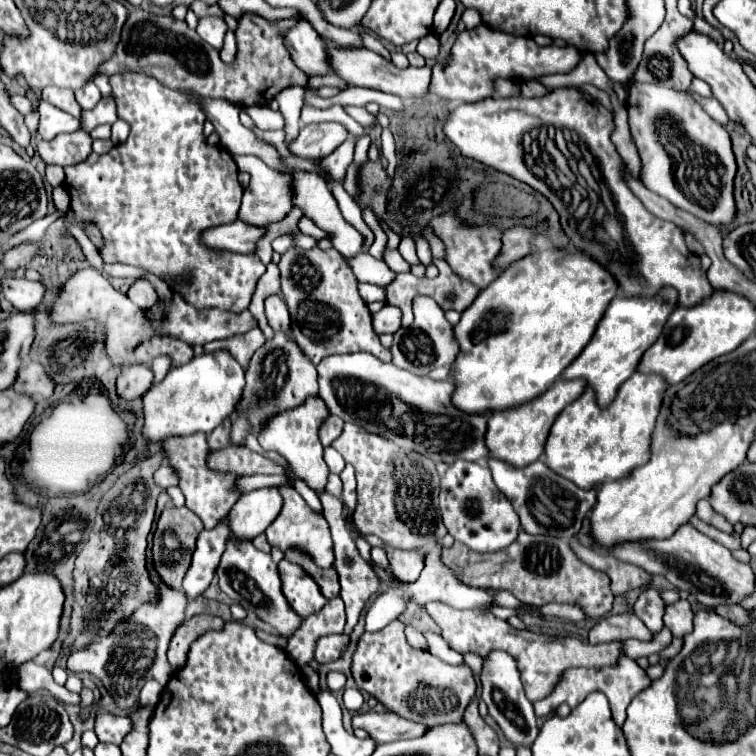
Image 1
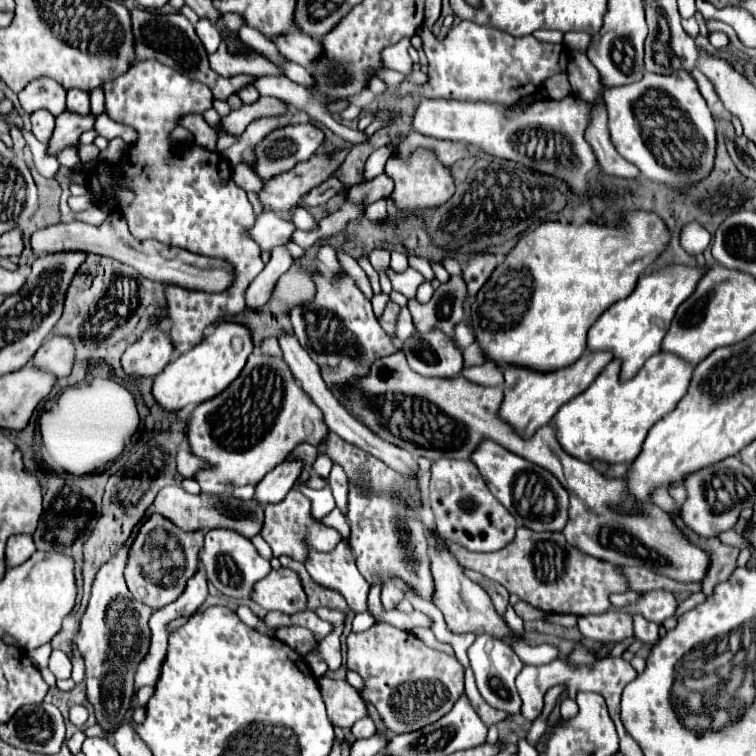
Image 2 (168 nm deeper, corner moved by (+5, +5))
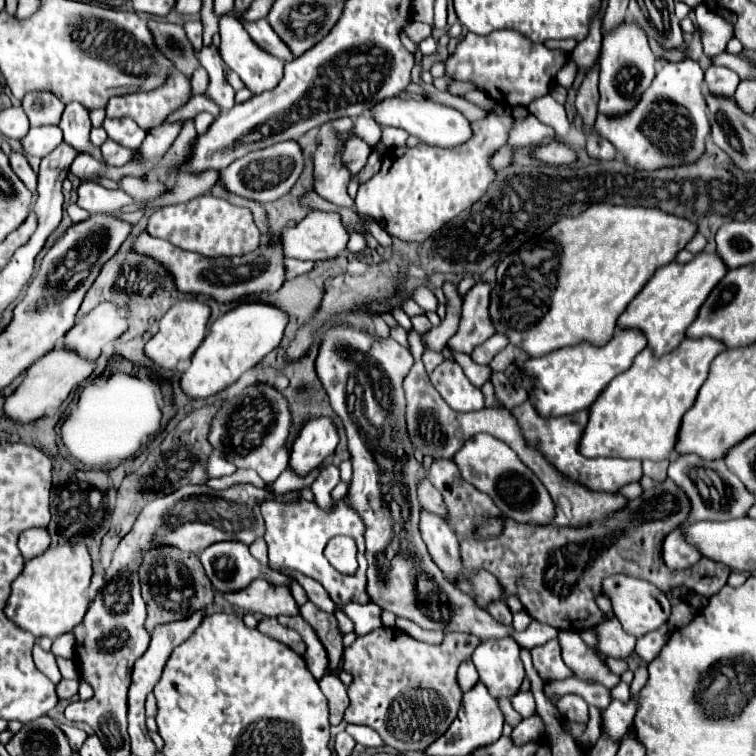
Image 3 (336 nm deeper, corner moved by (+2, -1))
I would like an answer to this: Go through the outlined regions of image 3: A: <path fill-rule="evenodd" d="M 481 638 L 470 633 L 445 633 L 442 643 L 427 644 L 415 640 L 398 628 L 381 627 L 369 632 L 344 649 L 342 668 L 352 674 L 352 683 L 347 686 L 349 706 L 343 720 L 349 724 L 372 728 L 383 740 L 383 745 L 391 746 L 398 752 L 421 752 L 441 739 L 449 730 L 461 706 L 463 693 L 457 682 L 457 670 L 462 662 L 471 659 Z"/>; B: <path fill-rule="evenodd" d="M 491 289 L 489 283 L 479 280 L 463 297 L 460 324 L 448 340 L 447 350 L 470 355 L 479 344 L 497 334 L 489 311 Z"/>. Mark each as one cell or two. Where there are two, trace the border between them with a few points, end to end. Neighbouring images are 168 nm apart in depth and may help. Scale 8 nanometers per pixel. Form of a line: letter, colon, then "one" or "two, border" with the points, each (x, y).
A: one
B: one

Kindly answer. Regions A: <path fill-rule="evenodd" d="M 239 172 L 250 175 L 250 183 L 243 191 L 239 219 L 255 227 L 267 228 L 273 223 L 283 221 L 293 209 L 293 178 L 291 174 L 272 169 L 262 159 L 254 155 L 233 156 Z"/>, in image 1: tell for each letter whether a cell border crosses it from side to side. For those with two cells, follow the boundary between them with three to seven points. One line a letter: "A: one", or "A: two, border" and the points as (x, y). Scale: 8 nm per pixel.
A: one

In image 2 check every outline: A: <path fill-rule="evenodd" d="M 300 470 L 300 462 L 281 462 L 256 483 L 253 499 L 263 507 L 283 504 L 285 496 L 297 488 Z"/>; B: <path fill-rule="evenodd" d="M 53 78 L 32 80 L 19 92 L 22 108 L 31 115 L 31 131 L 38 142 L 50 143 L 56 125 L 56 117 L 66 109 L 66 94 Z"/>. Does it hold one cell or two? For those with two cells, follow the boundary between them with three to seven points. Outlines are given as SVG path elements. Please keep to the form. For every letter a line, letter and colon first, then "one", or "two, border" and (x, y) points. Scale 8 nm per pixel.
A: one
B: two, border (30, 114), (35, 109), (42, 107), (48, 109), (55, 117)

